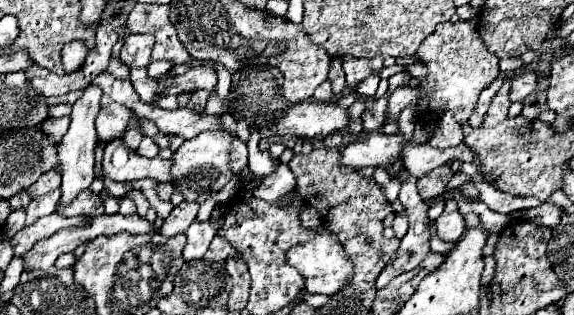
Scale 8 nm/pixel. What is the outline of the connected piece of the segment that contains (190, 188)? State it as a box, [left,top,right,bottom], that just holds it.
[172,131,234,201]

